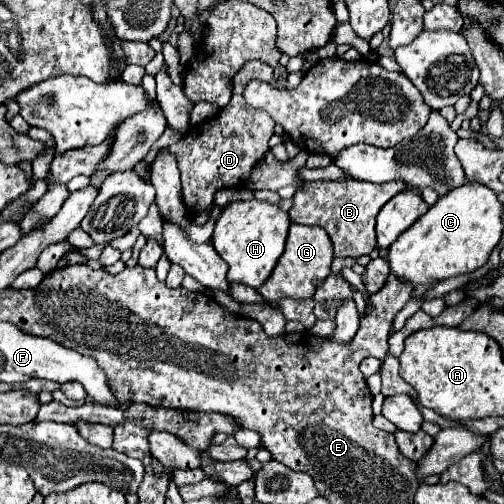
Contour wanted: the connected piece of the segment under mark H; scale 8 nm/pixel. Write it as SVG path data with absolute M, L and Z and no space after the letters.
M256 198L248 202L226 204L216 222L212 246L220 254L220 258L230 266L226 276L228 282L242 282L246 286L260 288L284 252L288 226L290 218L286 212L280 210L278 204L262 202Z

